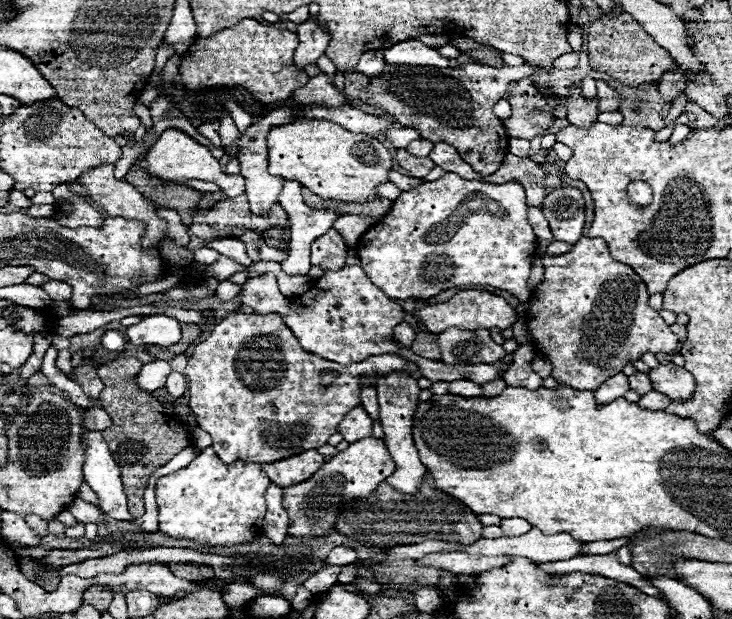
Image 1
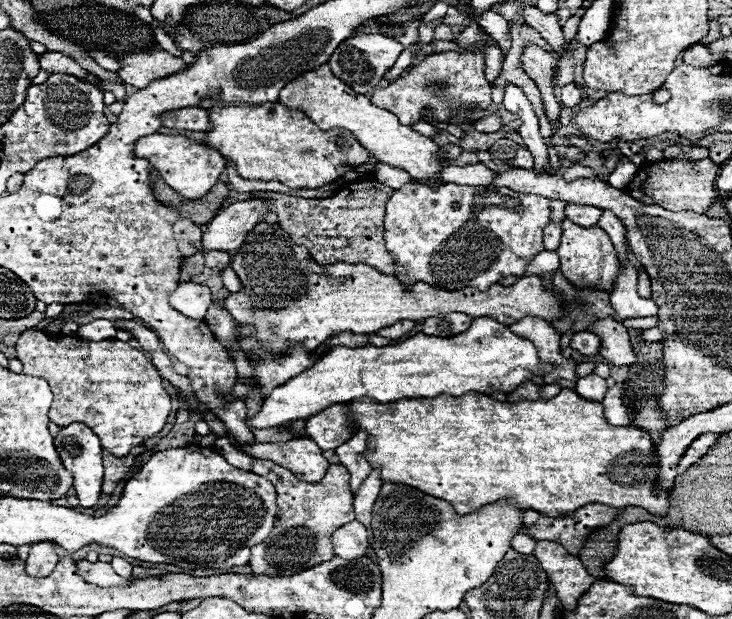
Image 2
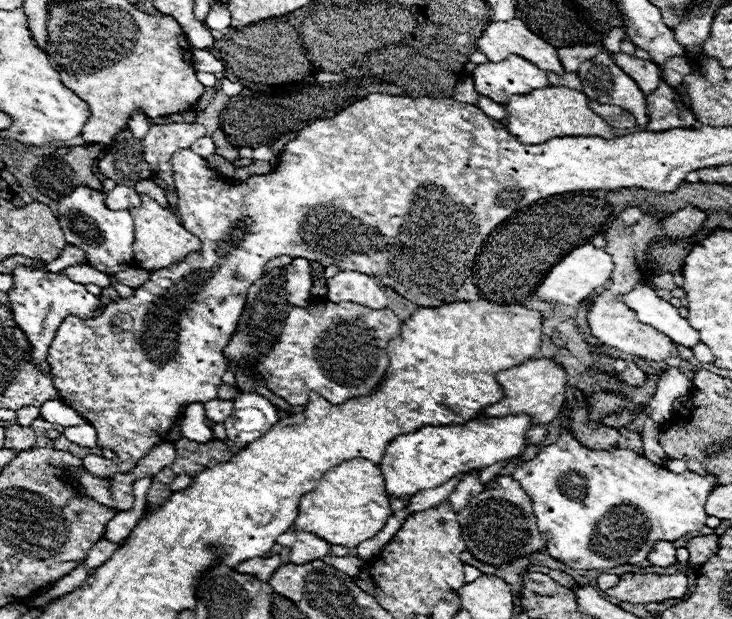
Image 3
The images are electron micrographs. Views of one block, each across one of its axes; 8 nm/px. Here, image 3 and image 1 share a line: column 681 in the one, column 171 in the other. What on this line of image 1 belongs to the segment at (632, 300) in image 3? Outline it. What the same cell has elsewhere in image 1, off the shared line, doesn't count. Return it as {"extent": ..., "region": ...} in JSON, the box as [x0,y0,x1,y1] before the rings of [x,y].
{"extent":[128,314,180,346],"region":[[[166,314],[144,316],[142,322],[130,326],[128,338],[136,346],[172,346],[180,342],[180,322]]]}

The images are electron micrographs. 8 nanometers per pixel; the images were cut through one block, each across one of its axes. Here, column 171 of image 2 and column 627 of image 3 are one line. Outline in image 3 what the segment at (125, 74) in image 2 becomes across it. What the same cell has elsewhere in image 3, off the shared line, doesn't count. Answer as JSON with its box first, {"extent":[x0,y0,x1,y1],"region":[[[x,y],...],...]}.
{"extent":[610,52,660,94],"region":[[[612,52],[610,56],[612,56],[614,64],[618,64],[628,76],[632,76],[632,80],[636,80],[636,84],[640,86],[640,90],[644,94],[654,92],[658,88],[660,70],[654,62],[648,62],[648,60],[642,60],[642,58],[624,54],[624,52],[618,52],[618,54]]]}

